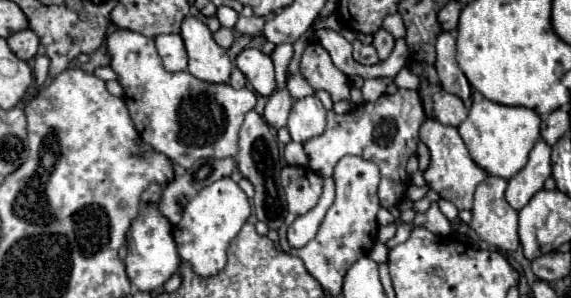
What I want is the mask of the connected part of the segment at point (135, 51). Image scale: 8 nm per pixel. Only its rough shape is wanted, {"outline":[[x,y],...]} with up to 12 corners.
{"outline":[[107,38],[139,136],[191,168],[237,156],[249,88],[167,72],[153,38]]}

